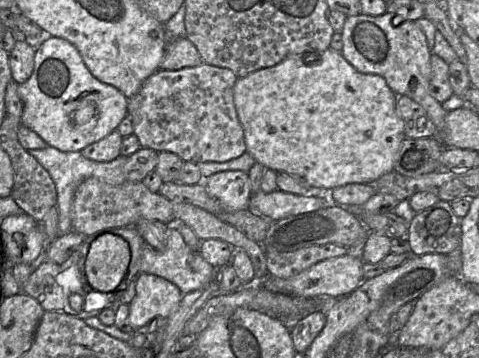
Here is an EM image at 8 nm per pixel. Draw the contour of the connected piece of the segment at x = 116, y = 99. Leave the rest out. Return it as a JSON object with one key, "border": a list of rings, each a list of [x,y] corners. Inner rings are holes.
{"border":[[[46,36],[36,47],[34,69],[30,78],[18,84],[18,94],[23,103],[22,125],[36,132],[49,146],[60,151],[81,151],[116,130],[121,121],[128,115],[128,98],[112,85],[103,83],[95,78],[85,65],[77,48],[68,40]],[[92,101],[96,107],[96,125],[91,131],[83,131],[72,121],[72,112],[77,110],[79,103]]]}

